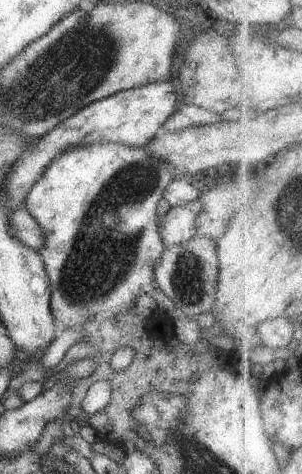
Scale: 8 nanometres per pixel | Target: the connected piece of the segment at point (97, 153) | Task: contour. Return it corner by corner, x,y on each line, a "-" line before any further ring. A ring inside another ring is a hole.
97,143
97,145
74,145
71,149
66,149
57,157
53,159
47,167
45,173
35,181
35,185
29,190
29,195
25,198
23,205
29,212
29,215
37,221
45,232
45,245
37,250
41,255
41,261
45,266
45,273
49,277
49,285
51,286
50,306
53,319
63,321
69,329
81,329
87,321
97,318
112,318
121,313
127,313
134,309
138,297
144,294
151,296
159,293
157,285
155,284
154,269
155,264
161,259
161,256
166,250
163,245
163,240
159,235
157,217
157,203
161,201
163,192
169,182
177,178
175,169
172,165
163,163
157,157
149,155
144,146
141,147
125,147
125,145
117,145
114,143

